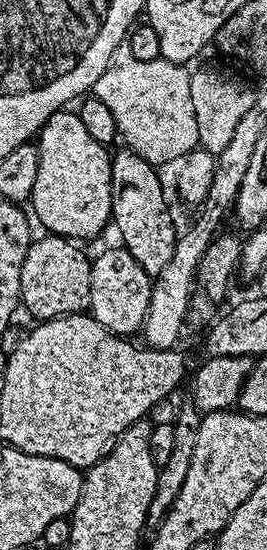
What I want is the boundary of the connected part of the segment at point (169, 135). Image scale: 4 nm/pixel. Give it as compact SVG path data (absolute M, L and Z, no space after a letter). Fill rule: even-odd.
M128 43L121 44L111 58L109 68L95 82L92 91L115 114L118 133L125 136L124 143L154 166L162 166L168 160L180 161L190 151L198 147L195 111L191 106L191 75L188 67L173 64L170 60L139 61L135 58Z

